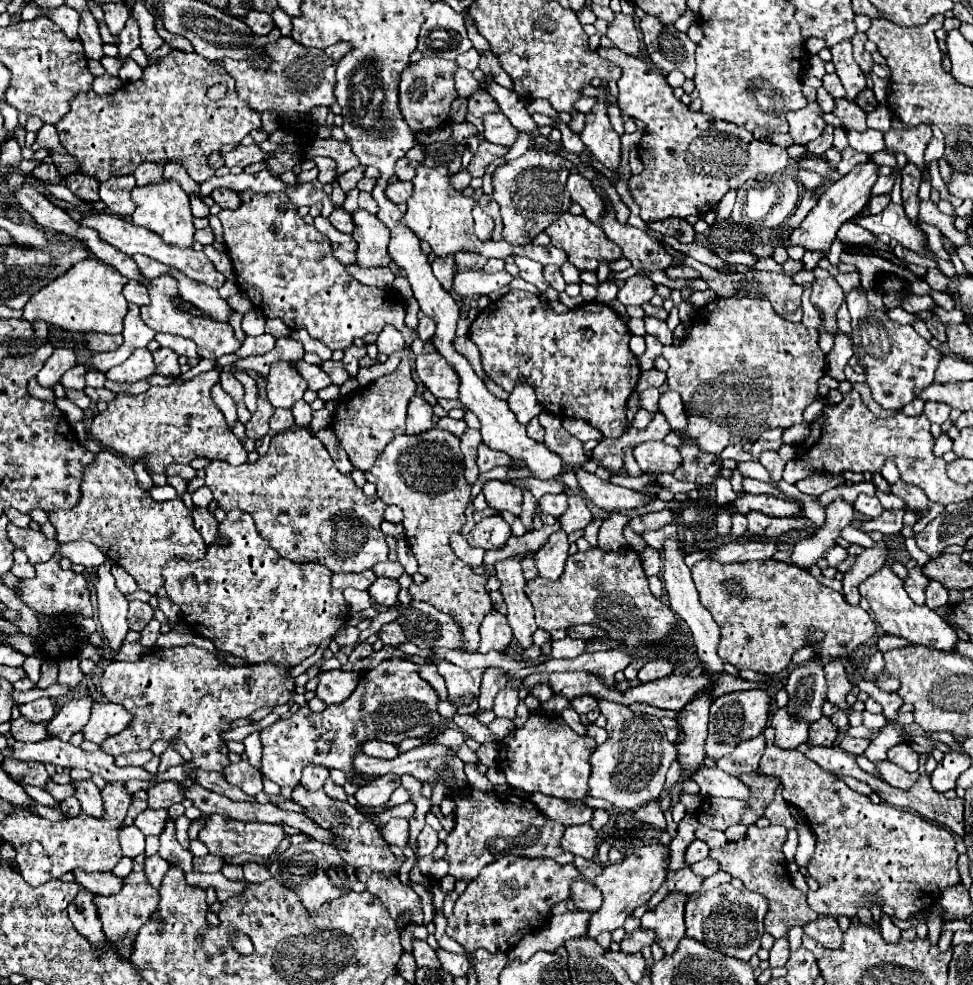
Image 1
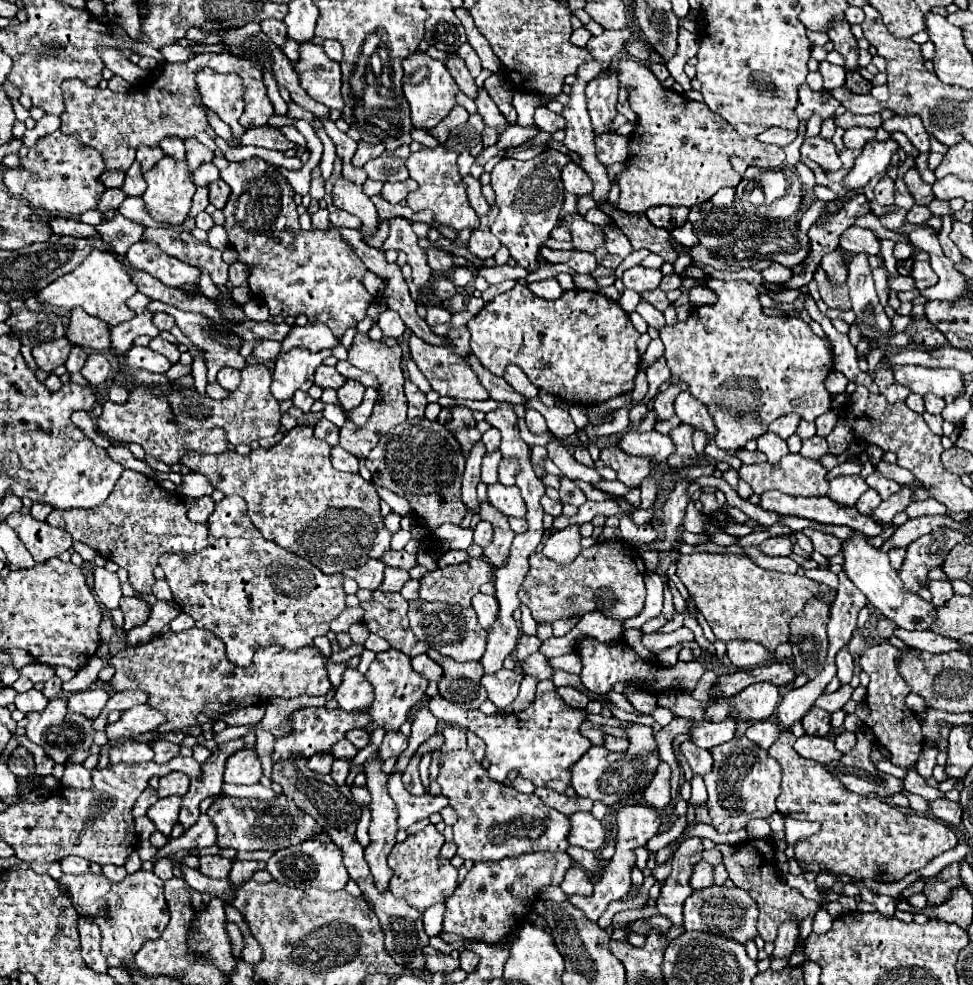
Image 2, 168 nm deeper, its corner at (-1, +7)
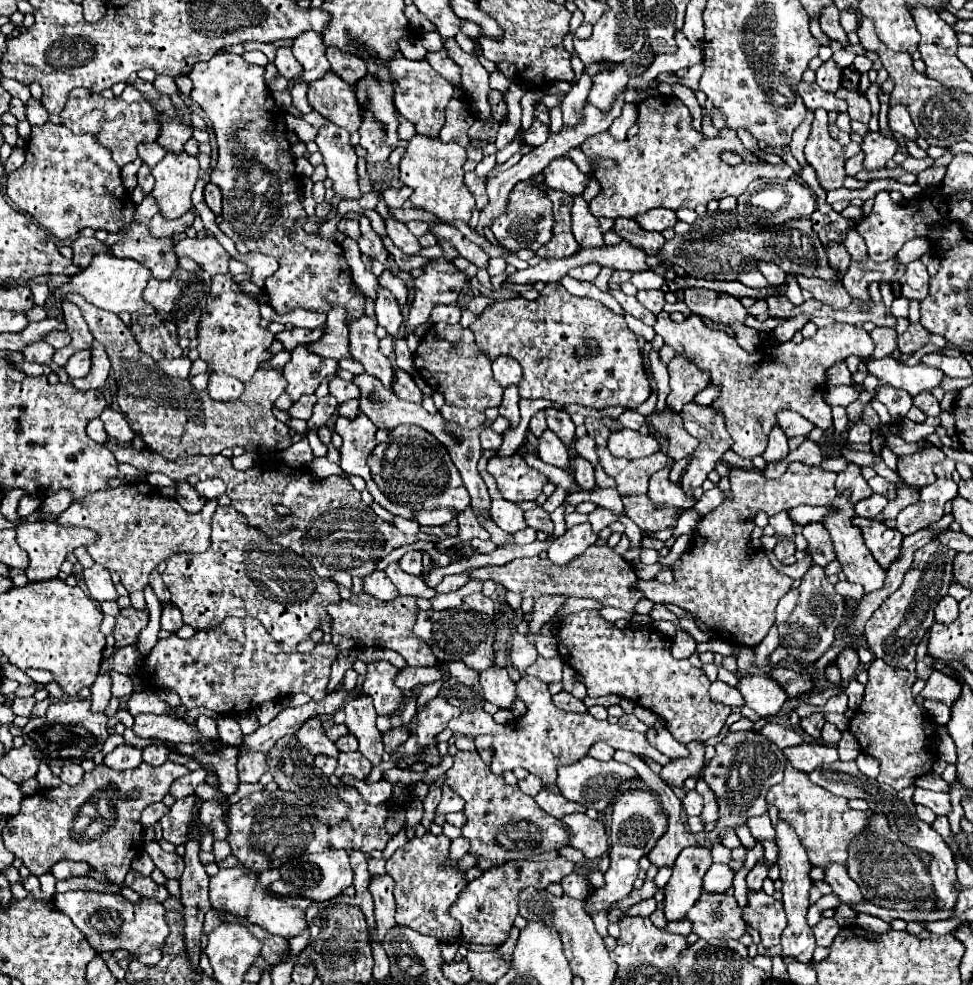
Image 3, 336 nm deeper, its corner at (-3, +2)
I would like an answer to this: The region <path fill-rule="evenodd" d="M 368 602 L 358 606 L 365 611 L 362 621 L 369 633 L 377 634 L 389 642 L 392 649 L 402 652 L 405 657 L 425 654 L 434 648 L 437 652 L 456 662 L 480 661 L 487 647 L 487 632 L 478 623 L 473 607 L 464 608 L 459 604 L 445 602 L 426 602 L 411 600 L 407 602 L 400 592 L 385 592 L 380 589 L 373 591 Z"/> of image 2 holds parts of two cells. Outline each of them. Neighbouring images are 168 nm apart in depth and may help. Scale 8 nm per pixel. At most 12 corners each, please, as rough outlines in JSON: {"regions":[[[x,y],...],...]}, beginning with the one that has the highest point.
{"regions":[[[373,591],[362,621],[405,657],[430,647],[417,640],[400,592]],[[408,602],[417,640],[456,662],[480,661],[487,632],[473,607]]]}

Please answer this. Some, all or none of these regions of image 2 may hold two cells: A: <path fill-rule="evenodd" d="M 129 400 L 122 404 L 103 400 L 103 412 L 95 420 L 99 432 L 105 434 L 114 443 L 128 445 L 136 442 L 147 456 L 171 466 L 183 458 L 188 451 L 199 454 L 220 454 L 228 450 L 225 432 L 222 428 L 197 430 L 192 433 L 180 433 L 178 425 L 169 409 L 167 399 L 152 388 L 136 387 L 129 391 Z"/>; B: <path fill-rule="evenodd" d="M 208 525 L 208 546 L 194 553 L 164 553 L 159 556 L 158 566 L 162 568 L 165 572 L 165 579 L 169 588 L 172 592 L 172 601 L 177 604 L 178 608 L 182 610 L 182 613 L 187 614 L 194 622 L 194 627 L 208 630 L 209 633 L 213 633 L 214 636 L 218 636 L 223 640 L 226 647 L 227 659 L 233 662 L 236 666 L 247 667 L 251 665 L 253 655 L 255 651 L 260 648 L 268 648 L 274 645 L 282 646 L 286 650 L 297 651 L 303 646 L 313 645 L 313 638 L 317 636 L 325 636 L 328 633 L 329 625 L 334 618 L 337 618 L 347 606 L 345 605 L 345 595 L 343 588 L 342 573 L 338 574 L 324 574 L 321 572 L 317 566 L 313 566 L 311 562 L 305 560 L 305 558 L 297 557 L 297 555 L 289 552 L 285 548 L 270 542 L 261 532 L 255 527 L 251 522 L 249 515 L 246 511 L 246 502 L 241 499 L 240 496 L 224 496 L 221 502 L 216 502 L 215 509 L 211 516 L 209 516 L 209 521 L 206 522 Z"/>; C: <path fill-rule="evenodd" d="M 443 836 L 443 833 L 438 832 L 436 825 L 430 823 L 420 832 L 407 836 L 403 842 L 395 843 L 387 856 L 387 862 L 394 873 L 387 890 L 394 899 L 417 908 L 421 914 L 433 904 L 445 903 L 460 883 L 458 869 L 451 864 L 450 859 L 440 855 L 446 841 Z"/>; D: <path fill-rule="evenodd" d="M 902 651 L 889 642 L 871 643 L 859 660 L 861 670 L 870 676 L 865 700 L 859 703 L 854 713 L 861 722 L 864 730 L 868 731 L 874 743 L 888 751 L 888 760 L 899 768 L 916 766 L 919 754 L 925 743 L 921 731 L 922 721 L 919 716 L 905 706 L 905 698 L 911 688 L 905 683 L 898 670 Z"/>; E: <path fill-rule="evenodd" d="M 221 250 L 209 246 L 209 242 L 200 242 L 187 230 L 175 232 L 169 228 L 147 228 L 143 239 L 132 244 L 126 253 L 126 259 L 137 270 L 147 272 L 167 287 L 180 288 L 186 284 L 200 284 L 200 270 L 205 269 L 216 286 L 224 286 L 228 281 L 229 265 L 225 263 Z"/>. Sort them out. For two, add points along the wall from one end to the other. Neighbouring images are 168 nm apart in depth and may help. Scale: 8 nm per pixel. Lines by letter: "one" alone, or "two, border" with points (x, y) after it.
A: one
B: one
C: one
D: one
E: two, border (143, 239), (153, 241), (163, 251), (194, 265), (198, 269)

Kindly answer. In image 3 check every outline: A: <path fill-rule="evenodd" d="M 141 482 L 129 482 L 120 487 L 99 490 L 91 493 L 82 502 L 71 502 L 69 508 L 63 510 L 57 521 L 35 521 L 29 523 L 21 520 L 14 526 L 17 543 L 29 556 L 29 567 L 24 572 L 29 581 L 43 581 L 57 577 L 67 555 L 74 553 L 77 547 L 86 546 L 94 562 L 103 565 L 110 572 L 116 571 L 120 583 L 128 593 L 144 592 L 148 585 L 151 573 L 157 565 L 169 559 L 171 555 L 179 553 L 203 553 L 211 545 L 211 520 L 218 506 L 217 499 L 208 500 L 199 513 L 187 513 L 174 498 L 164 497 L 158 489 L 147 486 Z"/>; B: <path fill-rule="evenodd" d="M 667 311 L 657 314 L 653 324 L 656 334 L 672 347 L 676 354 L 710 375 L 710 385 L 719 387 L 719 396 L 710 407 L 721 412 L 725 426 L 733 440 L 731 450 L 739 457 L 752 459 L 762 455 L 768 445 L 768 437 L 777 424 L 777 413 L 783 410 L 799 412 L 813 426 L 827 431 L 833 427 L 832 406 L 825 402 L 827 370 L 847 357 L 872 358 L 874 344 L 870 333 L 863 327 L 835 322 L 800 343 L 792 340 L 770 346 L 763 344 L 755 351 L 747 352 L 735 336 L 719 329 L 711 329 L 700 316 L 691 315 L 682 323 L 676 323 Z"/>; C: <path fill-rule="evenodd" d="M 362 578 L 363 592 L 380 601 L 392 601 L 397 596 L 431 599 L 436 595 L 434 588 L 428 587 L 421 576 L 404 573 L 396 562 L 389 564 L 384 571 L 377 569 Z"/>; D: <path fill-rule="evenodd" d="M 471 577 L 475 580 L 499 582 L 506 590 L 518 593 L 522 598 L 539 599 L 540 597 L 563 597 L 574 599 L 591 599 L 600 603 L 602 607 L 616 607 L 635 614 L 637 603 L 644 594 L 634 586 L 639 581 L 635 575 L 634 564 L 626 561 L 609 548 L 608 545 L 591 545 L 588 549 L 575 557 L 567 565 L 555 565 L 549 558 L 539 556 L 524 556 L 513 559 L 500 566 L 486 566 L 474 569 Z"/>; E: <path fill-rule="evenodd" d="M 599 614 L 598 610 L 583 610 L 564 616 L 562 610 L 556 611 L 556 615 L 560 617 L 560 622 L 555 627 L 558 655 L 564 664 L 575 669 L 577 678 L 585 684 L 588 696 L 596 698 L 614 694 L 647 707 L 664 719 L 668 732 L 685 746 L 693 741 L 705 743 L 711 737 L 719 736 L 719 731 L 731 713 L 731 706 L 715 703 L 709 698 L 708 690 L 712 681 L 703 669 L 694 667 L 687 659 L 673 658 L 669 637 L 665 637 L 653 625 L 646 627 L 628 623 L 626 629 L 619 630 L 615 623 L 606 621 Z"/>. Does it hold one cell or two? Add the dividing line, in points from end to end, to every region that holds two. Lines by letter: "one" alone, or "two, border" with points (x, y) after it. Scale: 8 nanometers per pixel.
A: two, border (55, 522), (90, 528), (97, 537), (86, 546)
B: one
C: two, border (384, 571), (384, 574), (391, 581), (399, 595)
D: one
E: one

